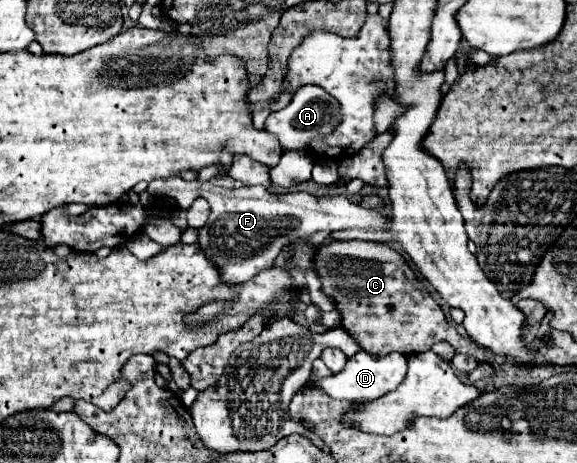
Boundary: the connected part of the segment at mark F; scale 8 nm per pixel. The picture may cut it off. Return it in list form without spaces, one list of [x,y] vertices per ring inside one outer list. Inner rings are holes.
[[[181,177],[157,179],[147,189],[153,197],[171,195],[179,205],[191,205],[197,197],[203,197],[211,205],[211,217],[203,229],[199,229],[199,245],[213,261],[227,283],[243,283],[255,277],[259,271],[273,267],[275,257],[289,243],[321,243],[331,231],[353,227],[381,227],[387,229],[391,221],[377,211],[369,211],[351,203],[347,197],[313,197],[309,193],[285,193],[275,195],[265,187],[241,187],[227,189],[213,185],[211,181],[183,181]]]

